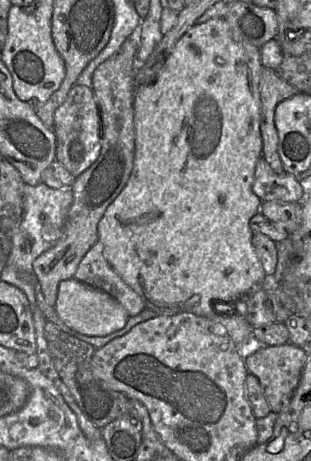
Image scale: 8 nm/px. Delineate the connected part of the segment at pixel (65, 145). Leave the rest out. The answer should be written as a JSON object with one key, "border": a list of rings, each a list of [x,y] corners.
{"border":[[[75,84],[66,100],[55,111],[53,130],[56,136],[56,160],[74,177],[87,170],[101,150],[101,118],[93,89]]]}

